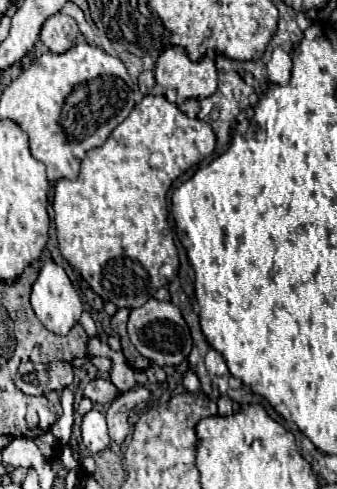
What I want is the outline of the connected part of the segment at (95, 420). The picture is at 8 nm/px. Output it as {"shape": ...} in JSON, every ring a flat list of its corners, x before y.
{"shape":[[96,409,88,411,82,419,82,443,90,453,100,453,108,447,110,437,106,429,106,417]]}

